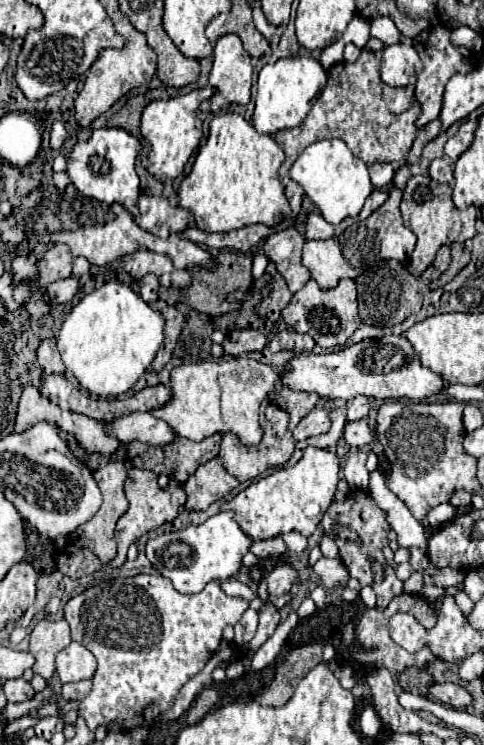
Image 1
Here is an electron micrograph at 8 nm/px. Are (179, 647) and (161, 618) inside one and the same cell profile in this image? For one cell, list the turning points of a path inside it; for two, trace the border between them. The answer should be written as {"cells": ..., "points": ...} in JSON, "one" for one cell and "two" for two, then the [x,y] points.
{"cells":"one","points":[[167,631]]}

